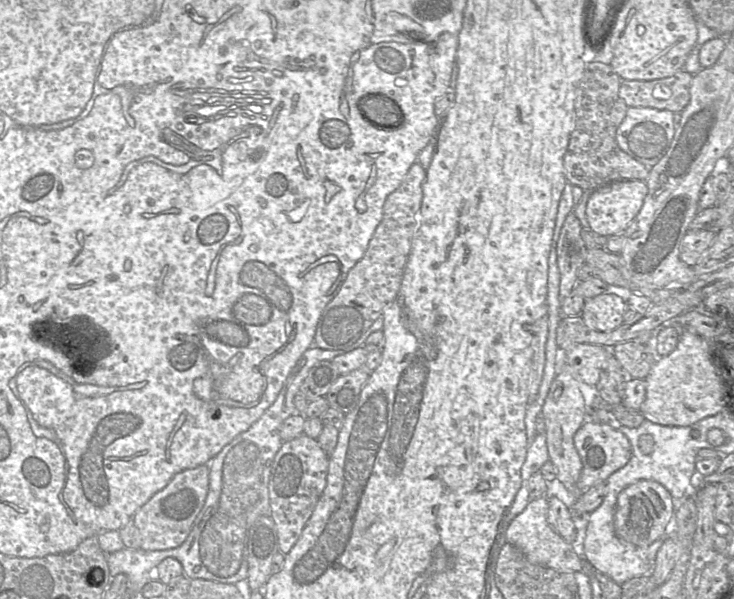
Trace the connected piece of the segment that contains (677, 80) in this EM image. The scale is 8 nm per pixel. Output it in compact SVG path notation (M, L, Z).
M684 69L673 76L655 80L622 80L620 97L628 107L651 107L658 110L682 112L690 102L690 87L693 74Z

